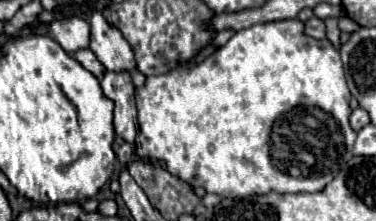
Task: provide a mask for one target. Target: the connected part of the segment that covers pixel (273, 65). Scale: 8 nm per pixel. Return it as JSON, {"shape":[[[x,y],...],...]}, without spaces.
{"shape":[[[288,19],[288,21],[272,21],[264,25],[252,25],[248,29],[238,31],[224,47],[220,47],[214,57],[202,63],[186,63],[176,67],[174,71],[146,79],[142,89],[136,89],[136,105],[138,105],[138,125],[140,133],[136,137],[136,155],[148,161],[156,161],[164,165],[174,177],[186,181],[192,187],[204,187],[206,193],[216,193],[220,197],[242,199],[248,195],[264,195],[270,191],[276,193],[300,193],[300,191],[322,191],[340,171],[340,167],[352,157],[352,147],[356,133],[352,131],[348,117],[350,117],[350,91],[344,77],[344,67],[340,61],[338,49],[328,39],[312,39],[304,33],[302,21]]]}

